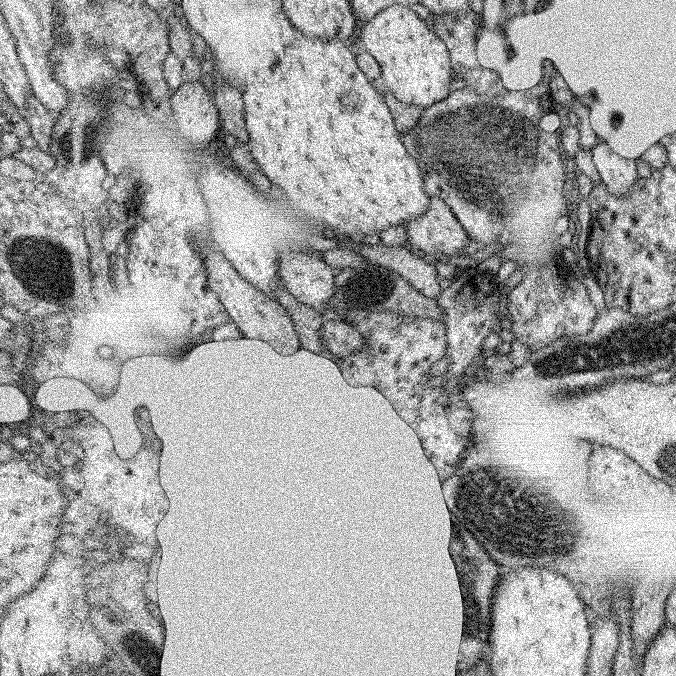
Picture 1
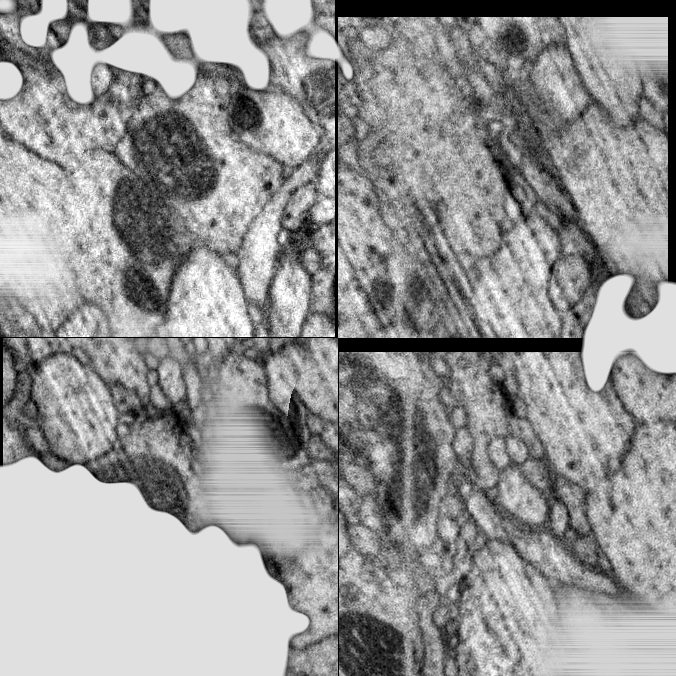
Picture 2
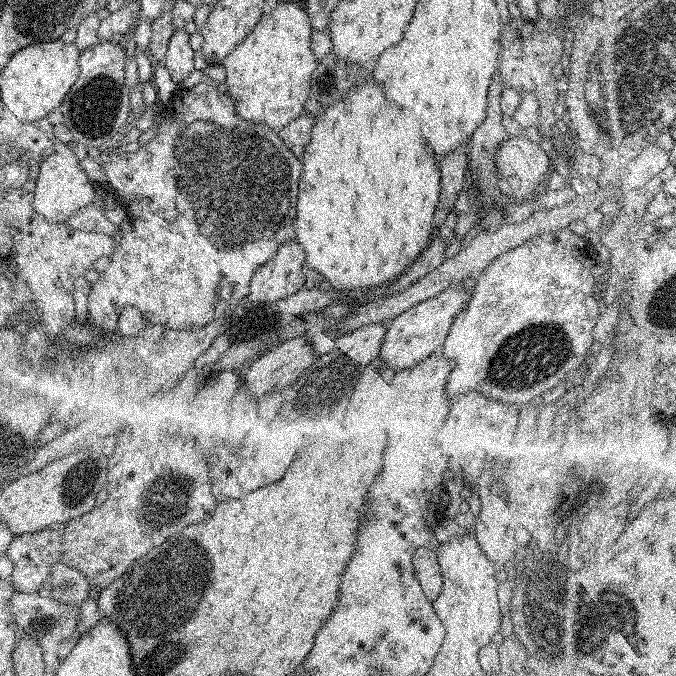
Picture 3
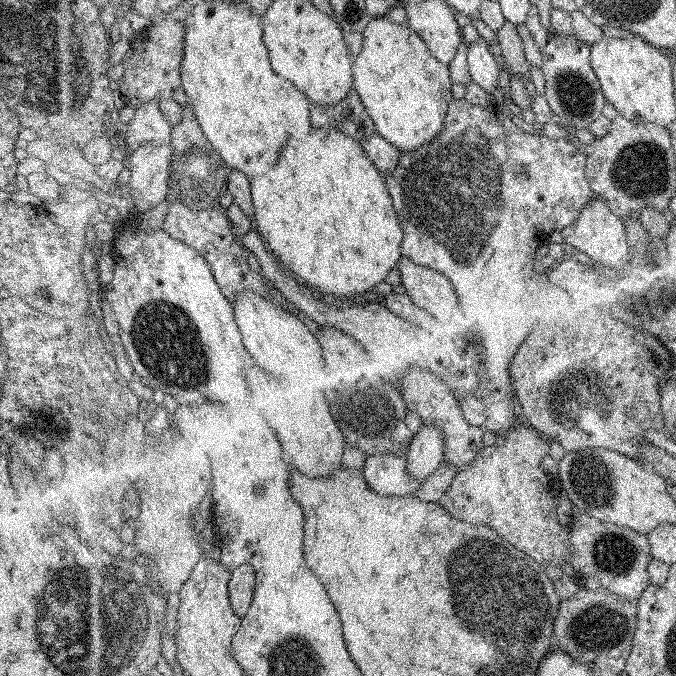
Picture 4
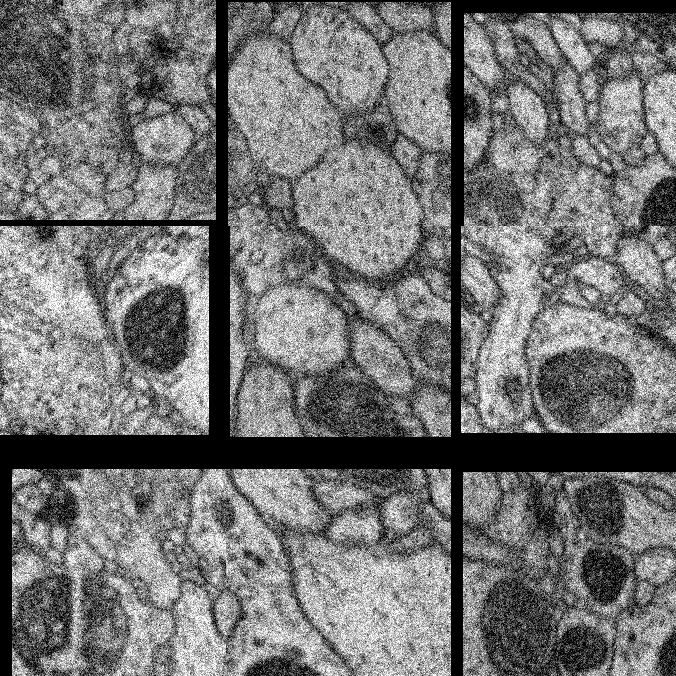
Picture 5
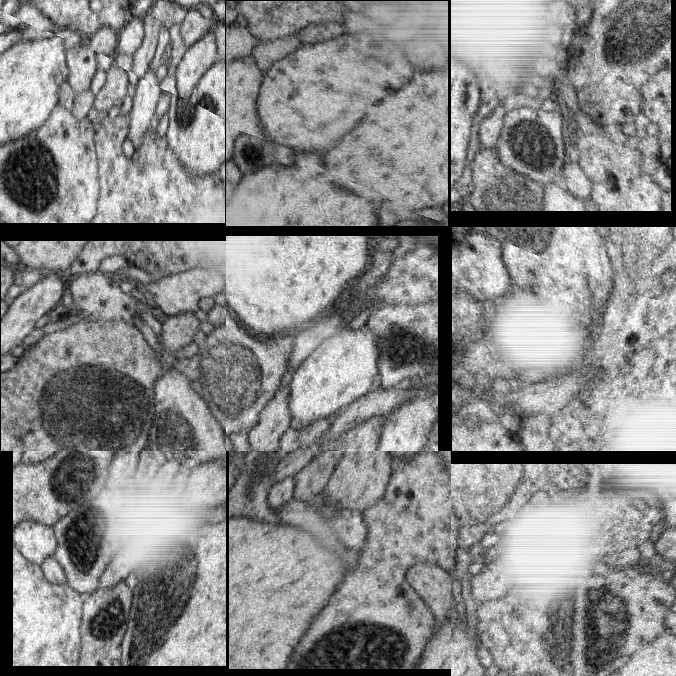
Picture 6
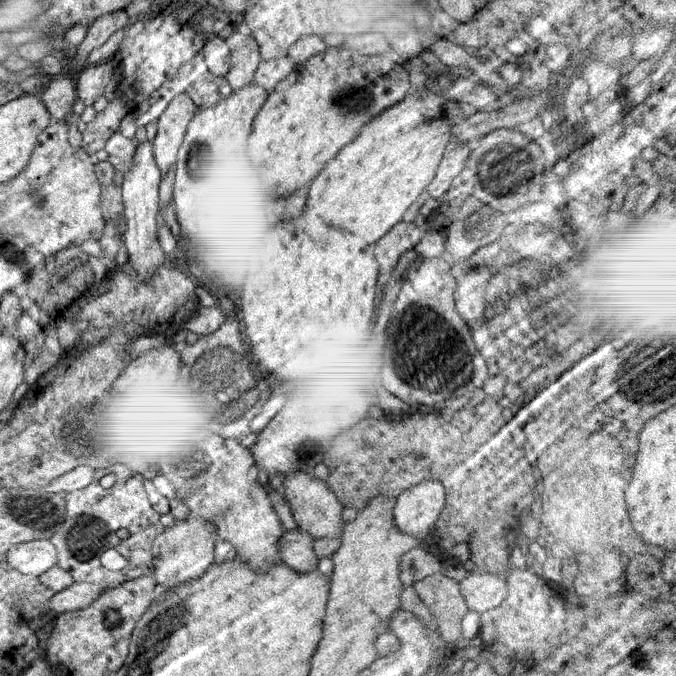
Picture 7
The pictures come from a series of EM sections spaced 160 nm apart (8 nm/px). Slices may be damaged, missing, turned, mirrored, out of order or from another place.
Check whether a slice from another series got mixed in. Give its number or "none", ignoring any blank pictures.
none

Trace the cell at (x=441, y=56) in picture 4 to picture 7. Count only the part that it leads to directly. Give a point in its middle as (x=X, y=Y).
(x=170, y=125)

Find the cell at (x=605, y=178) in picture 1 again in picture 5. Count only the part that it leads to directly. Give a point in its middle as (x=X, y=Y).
(x=645, y=270)

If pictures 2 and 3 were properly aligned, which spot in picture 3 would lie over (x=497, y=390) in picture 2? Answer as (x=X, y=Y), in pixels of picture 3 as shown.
(x=521, y=35)

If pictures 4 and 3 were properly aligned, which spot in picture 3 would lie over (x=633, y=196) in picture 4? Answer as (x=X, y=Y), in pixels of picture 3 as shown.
(x=23, y=174)

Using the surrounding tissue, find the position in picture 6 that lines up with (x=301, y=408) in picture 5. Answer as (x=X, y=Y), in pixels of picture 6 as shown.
(x=336, y=425)

